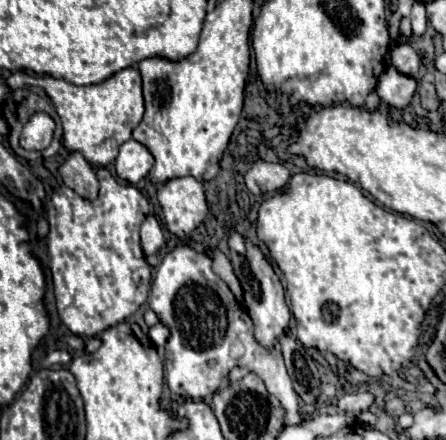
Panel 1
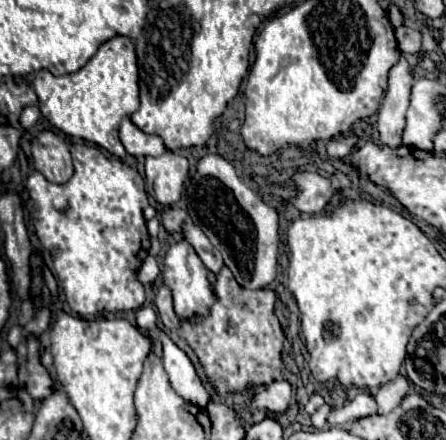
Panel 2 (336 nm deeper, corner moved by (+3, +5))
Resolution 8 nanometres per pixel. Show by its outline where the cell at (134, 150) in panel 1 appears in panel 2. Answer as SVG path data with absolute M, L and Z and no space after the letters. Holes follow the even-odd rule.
M125 117L121 121L121 129L119 129L119 137L127 149L129 155L133 157L157 157L165 151L165 145L163 145L163 139L159 135L147 135L143 133L137 125L131 123L129 117Z

